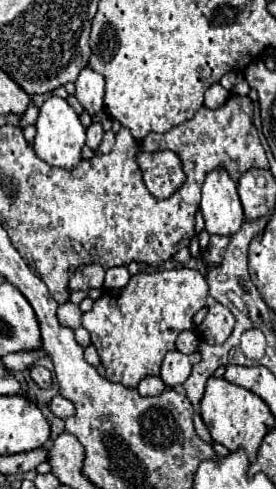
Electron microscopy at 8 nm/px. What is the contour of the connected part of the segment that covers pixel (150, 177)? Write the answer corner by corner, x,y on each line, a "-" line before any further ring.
165,149
157,153
145,153
140,150
137,161
149,193
157,199
171,197
185,183
181,159
173,151

